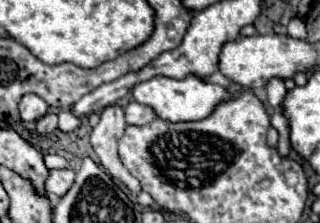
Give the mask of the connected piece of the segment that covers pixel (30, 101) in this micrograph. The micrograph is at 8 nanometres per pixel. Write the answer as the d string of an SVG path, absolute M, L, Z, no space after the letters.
M24 94L20 100L20 118L24 122L34 122L42 116L46 116L48 104L38 94Z

